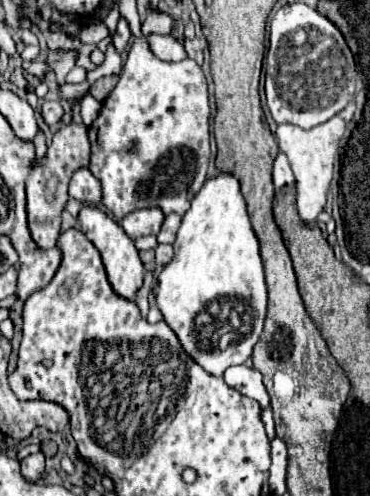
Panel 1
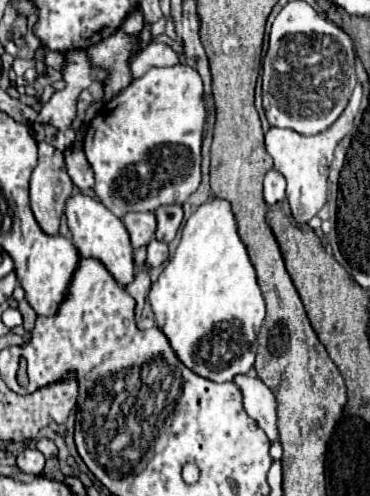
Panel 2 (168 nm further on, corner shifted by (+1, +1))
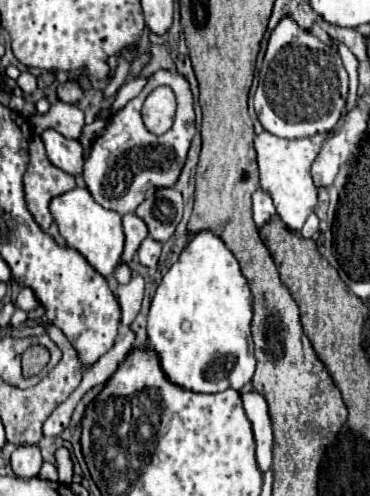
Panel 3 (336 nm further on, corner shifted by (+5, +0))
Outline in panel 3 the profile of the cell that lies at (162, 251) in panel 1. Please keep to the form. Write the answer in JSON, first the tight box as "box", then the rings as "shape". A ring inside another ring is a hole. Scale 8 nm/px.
{"box":[137,238,161,268],"shape":[[[145,238],[141,242],[141,248],[137,252],[139,256],[139,262],[143,266],[149,266],[149,268],[155,268],[157,266],[157,260],[159,260],[159,254],[161,254],[161,244],[153,238]]]}

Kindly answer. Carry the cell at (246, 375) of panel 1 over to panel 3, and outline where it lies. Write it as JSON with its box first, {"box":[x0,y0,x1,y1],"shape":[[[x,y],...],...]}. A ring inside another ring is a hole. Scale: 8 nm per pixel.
{"box":[243,392,273,474],"shape":[[[249,392],[249,394],[243,394],[243,406],[253,426],[257,466],[261,474],[265,474],[271,468],[271,448],[273,448],[273,432],[271,432],[271,420],[267,412],[267,402],[261,394]]]}

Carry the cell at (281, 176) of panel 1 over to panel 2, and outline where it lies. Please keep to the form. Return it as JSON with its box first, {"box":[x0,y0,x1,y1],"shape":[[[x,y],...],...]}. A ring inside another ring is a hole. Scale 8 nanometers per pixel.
{"box":[263,169,285,205],"shape":[[[277,169],[267,171],[265,181],[263,181],[263,193],[265,193],[265,203],[273,205],[281,199],[285,199],[285,177],[277,173]]]}

